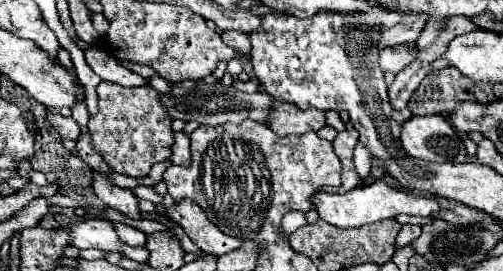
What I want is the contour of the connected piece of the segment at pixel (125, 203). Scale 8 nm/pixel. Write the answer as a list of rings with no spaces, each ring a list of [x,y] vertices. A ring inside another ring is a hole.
[[[94,172],[94,192],[96,196],[108,206],[118,210],[120,214],[124,214],[130,220],[142,220],[142,212],[138,208],[138,198],[132,194],[132,190],[126,188],[118,188],[114,184],[108,182],[106,174]]]

